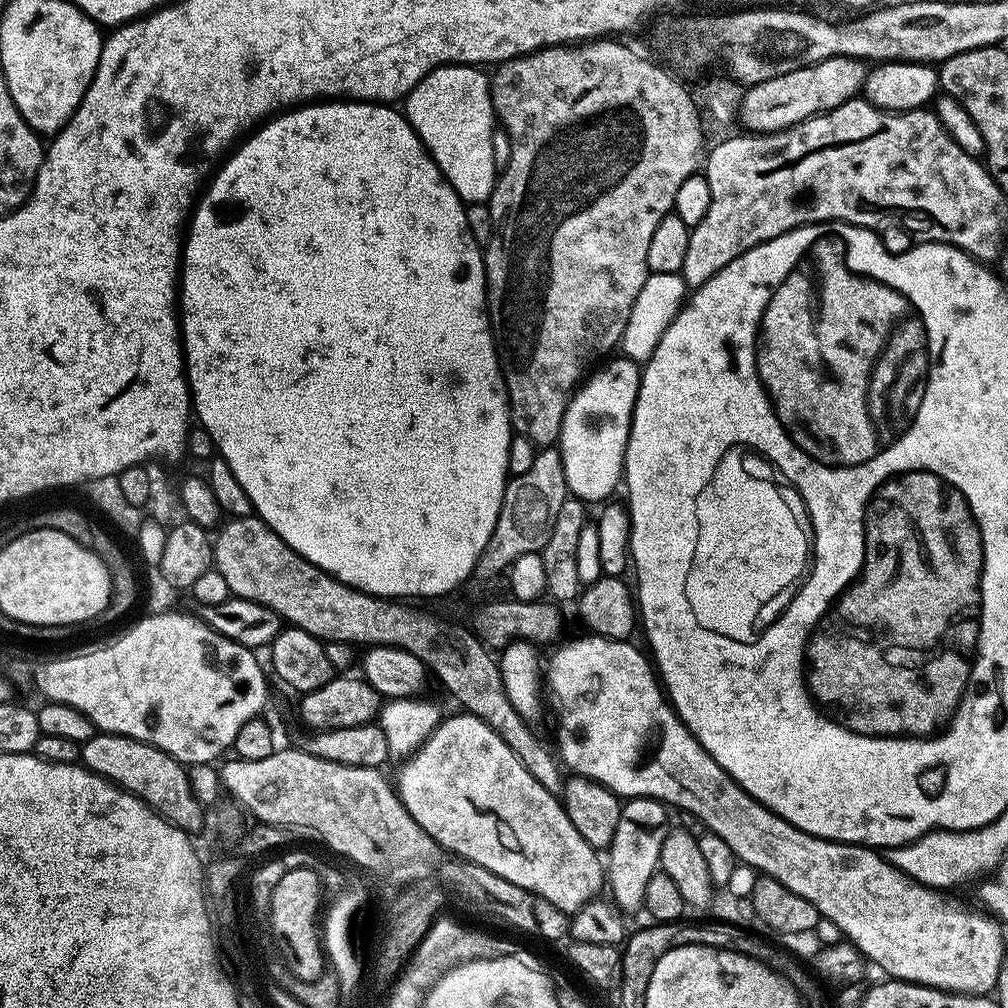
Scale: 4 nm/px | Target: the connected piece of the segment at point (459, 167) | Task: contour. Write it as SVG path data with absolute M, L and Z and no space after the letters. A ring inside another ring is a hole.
M445 64L443 68L436 68L426 74L426 78L418 82L418 86L414 86L414 90L403 101L402 111L412 123L412 129L424 143L426 151L434 158L438 170L442 170L446 182L450 182L450 186L460 195L465 205L487 201L498 179L494 168L494 145L491 141L494 113L489 73L476 66Z

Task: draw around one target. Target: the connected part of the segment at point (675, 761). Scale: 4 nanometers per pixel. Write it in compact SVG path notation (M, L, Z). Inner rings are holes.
M584 634L581 640L572 640L569 644L563 644L561 643L555 649L557 652L553 654L552 661L549 664L547 661L546 688L547 691L548 688L552 691L552 704L556 707L557 714L560 715L560 754L558 752L558 756L563 767L565 769L569 768L567 770L569 773L585 776L588 780L597 780L598 783L606 786L621 798L648 797L652 800L661 801L672 808L674 806L680 812L694 814L704 824L707 831L712 832L718 838L722 838L722 842L726 842L726 846L730 846L730 850L736 855L737 861L741 865L749 864L750 867L757 868L755 870L757 873L782 882L782 886L786 886L790 890L794 890L794 894L806 898L806 902L810 902L815 906L825 921L829 920L838 931L845 932L843 935L846 940L860 951L869 965L874 966L874 964L877 964L884 971L883 975L885 977L893 980L910 980L913 984L925 984L931 988L941 988L944 992L962 992L966 996L986 996L995 989L998 982L998 970L1006 958L1004 932L1000 929L1002 924L997 917L984 910L975 912L974 909L967 908L962 901L951 900L948 897L951 895L947 891L939 888L928 888L926 885L918 883L917 880L912 880L902 870L895 868L890 860L885 860L877 849L865 848L863 844L847 844L841 840L818 838L814 834L803 832L800 828L794 827L790 821L782 819L779 814L771 812L767 806L757 802L750 793L742 790L742 786L738 786L738 782L734 782L734 778L730 778L730 774L726 774L726 770L722 770L722 766L718 766L718 762L714 762L711 754L694 738L692 731L685 726L680 717L677 716L676 709L672 707L661 681L654 671L653 661L645 653L644 657L632 645L632 642L628 640L611 640L605 636L595 634Z

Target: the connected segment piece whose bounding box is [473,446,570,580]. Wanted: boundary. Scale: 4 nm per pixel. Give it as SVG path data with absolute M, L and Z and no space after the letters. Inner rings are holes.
M541 447L530 465L530 470L512 476L504 487L502 510L498 514L494 534L490 534L490 542L486 542L486 550L482 550L478 558L473 577L488 580L498 572L507 573L512 563L522 558L522 554L543 552L546 542L550 542L550 533L554 530L558 510L562 510L562 502L569 499L566 470L562 466L559 447Z

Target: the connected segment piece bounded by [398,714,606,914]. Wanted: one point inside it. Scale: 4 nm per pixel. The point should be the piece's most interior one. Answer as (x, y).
(465, 788)

